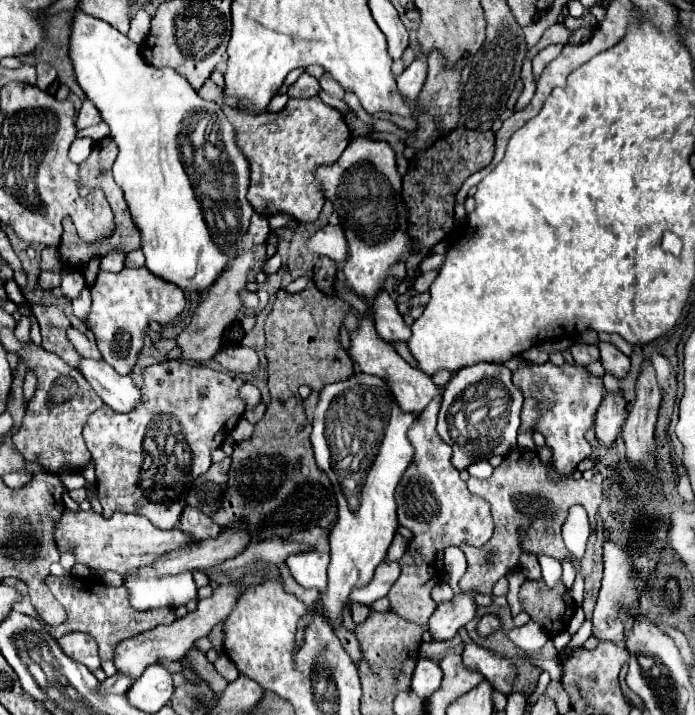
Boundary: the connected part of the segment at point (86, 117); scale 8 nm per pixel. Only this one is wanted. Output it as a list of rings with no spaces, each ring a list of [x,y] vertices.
[[[84,100],[84,102],[82,102],[82,108],[80,108],[80,112],[78,112],[78,118],[76,118],[76,122],[74,122],[74,126],[76,126],[78,130],[82,130],[82,128],[94,126],[94,124],[98,124],[98,122],[100,122],[100,114],[96,112],[96,108],[92,108],[92,102]]]

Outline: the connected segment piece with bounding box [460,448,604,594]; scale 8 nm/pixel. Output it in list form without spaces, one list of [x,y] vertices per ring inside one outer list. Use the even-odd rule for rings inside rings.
[[[514,448],[504,456],[504,462],[494,470],[494,474],[488,480],[470,478],[468,490],[482,496],[492,506],[492,516],[496,522],[492,538],[482,548],[462,546],[462,552],[468,560],[468,570],[462,576],[460,588],[462,590],[476,590],[480,594],[492,594],[492,586],[498,578],[506,576],[510,570],[518,568],[518,556],[522,552],[522,540],[520,530],[526,532],[524,550],[540,554],[540,550],[548,556],[562,558],[568,554],[564,542],[562,542],[562,524],[566,520],[568,508],[572,504],[582,504],[588,514],[594,528],[594,518],[598,512],[598,506],[604,498],[602,490],[602,476],[596,472],[592,480],[574,480],[574,478],[562,478],[554,482],[548,476],[546,466],[538,458],[536,452]],[[572,486],[572,488],[570,488]]]

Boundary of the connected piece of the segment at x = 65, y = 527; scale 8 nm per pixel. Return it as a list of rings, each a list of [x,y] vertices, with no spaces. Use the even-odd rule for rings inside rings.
[[[64,510],[62,516],[54,522],[54,542],[60,552],[72,552],[78,564],[88,566],[94,572],[108,572],[114,570],[118,574],[128,574],[134,568],[148,566],[156,556],[170,552],[172,548],[182,548],[190,544],[190,536],[174,530],[160,530],[148,518],[138,514],[124,514],[116,512],[112,518],[104,518],[94,510]]]

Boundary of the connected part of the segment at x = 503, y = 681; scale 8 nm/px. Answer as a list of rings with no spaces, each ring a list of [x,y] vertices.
[[[464,627],[458,631],[458,635],[464,642],[464,652],[462,652],[464,666],[470,668],[470,670],[480,672],[484,678],[490,680],[490,684],[494,684],[496,690],[500,690],[504,694],[512,692],[514,670],[512,670],[510,662],[504,656],[498,656],[498,654],[494,654],[490,650],[474,646],[474,642],[470,640]]]

